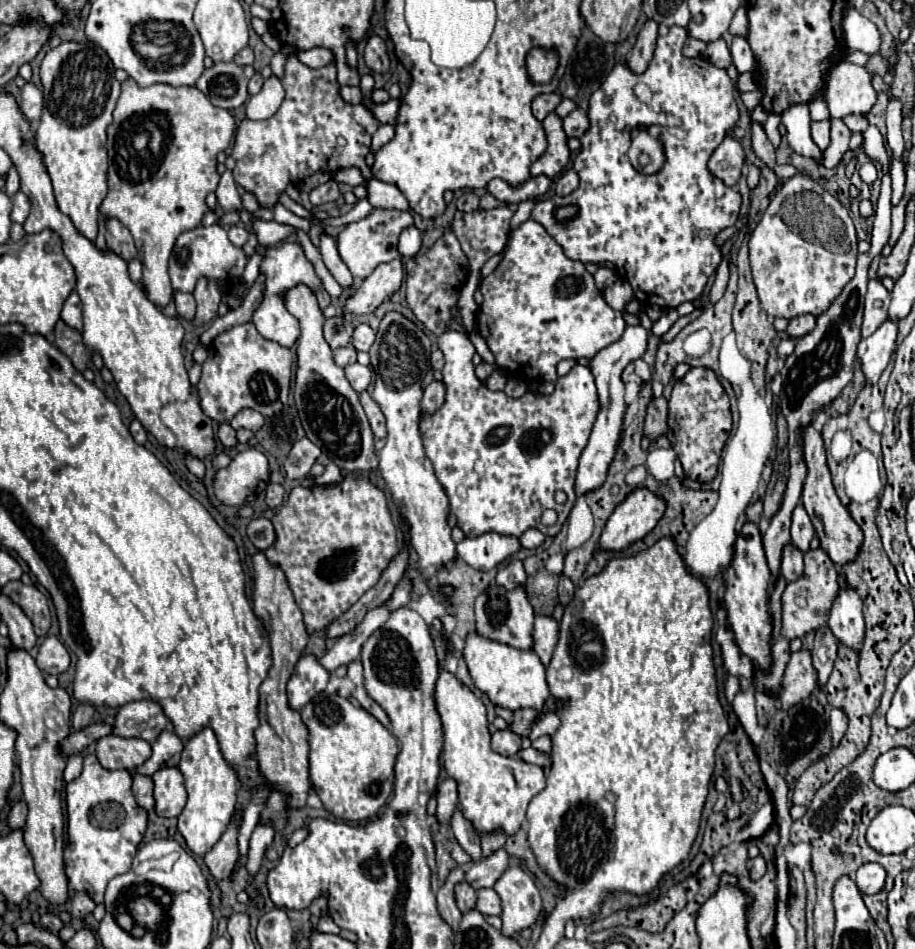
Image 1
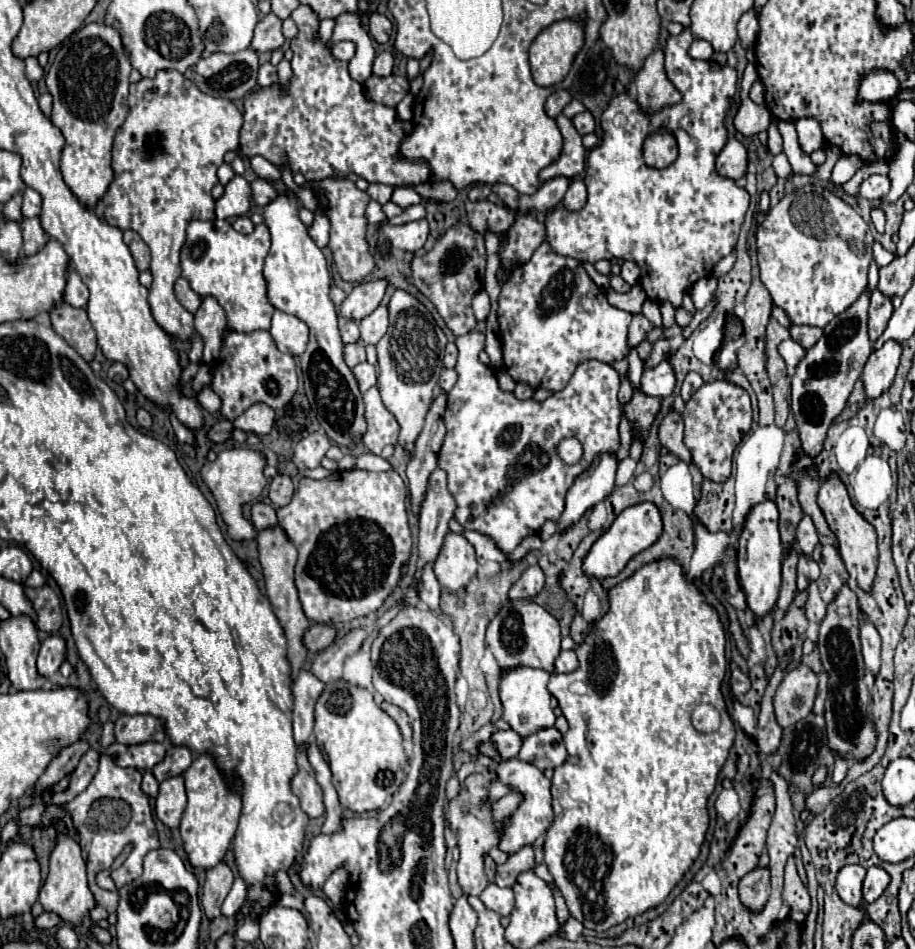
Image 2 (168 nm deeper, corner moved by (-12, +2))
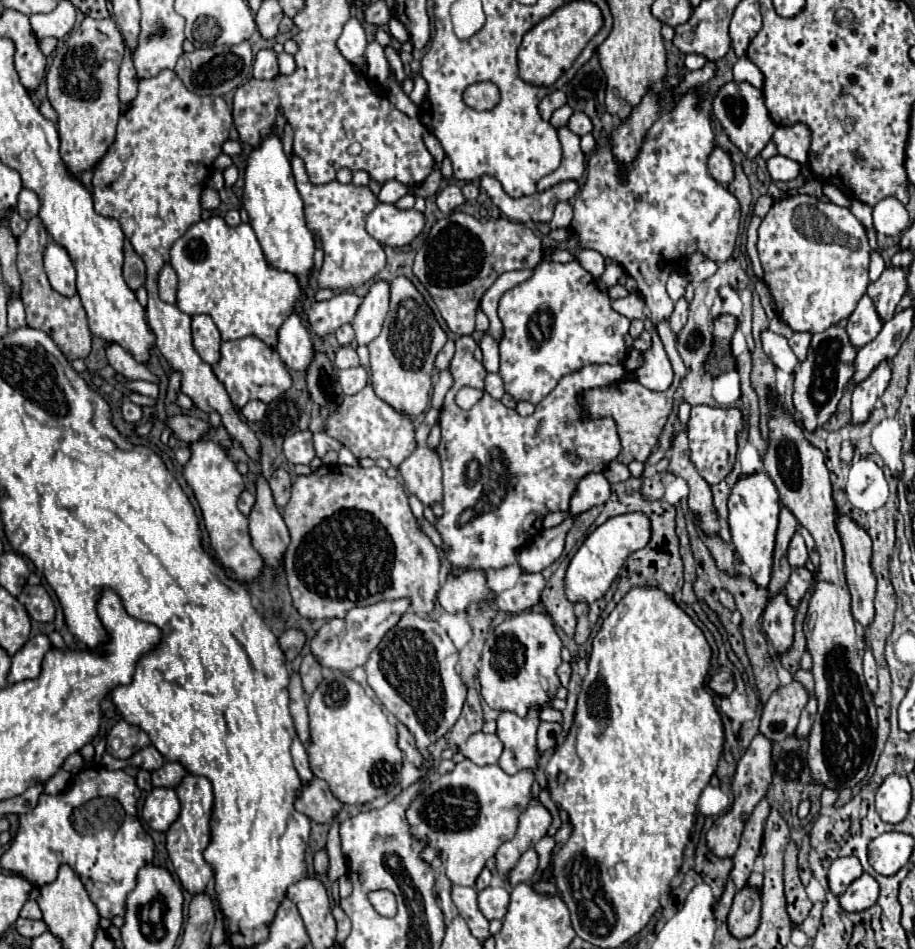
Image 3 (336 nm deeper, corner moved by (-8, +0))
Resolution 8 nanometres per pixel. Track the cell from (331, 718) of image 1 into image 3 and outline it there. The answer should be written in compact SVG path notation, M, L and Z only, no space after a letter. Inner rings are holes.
M324 671L322 683L310 695L310 769L318 779L330 785L330 791L344 805L370 803L392 791L402 769L402 751L398 749L398 733L384 715L382 705L374 703L366 689L340 671Z

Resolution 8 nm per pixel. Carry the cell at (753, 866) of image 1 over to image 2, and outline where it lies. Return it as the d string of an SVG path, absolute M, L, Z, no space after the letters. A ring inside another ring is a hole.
M756 867L746 877L740 879L738 891L740 891L740 901L748 909L760 911L770 895L770 871L766 867Z

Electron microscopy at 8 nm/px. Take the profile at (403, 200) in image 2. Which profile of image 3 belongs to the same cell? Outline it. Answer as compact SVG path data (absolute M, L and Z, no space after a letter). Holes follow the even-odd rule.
M386 181L378 193L378 199L382 203L396 203L400 197L404 197L406 193L412 193L410 187L402 185L400 181Z

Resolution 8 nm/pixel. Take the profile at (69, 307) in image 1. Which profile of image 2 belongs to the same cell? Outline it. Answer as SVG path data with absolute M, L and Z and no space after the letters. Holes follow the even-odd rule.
M70 265L70 273L68 273L68 283L66 283L66 291L64 291L64 301L70 303L76 309L84 309L90 297L88 287L82 283L80 275L76 273L76 269Z

